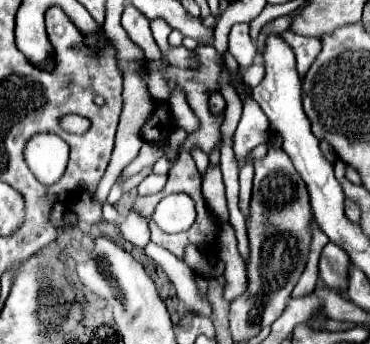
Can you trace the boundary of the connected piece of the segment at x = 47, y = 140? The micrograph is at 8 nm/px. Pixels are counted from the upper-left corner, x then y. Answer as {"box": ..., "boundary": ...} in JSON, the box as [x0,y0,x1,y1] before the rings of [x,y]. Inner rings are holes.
{"box":[25,133,69,185],"boundary":[[[37,133],[27,141],[25,163],[43,185],[57,183],[69,161],[69,145],[55,133]]]}

